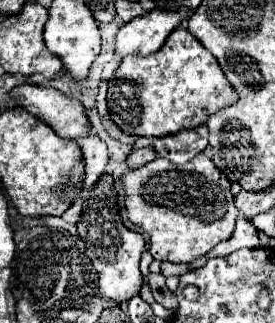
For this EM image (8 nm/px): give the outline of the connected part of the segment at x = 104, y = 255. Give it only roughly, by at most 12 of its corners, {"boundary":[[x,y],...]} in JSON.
{"boundary":[[110,173],[84,201],[78,235],[104,299],[140,293],[146,243],[122,223]]}

